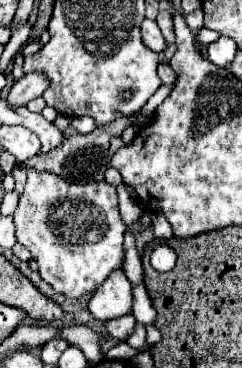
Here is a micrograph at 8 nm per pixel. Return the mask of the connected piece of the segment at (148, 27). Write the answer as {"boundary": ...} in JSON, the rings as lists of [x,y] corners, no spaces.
{"boundary":[[[150,19],[142,21],[142,41],[154,53],[160,53],[168,47],[162,33],[160,33],[160,29],[158,29],[158,25],[156,25],[156,21],[150,21]]]}

